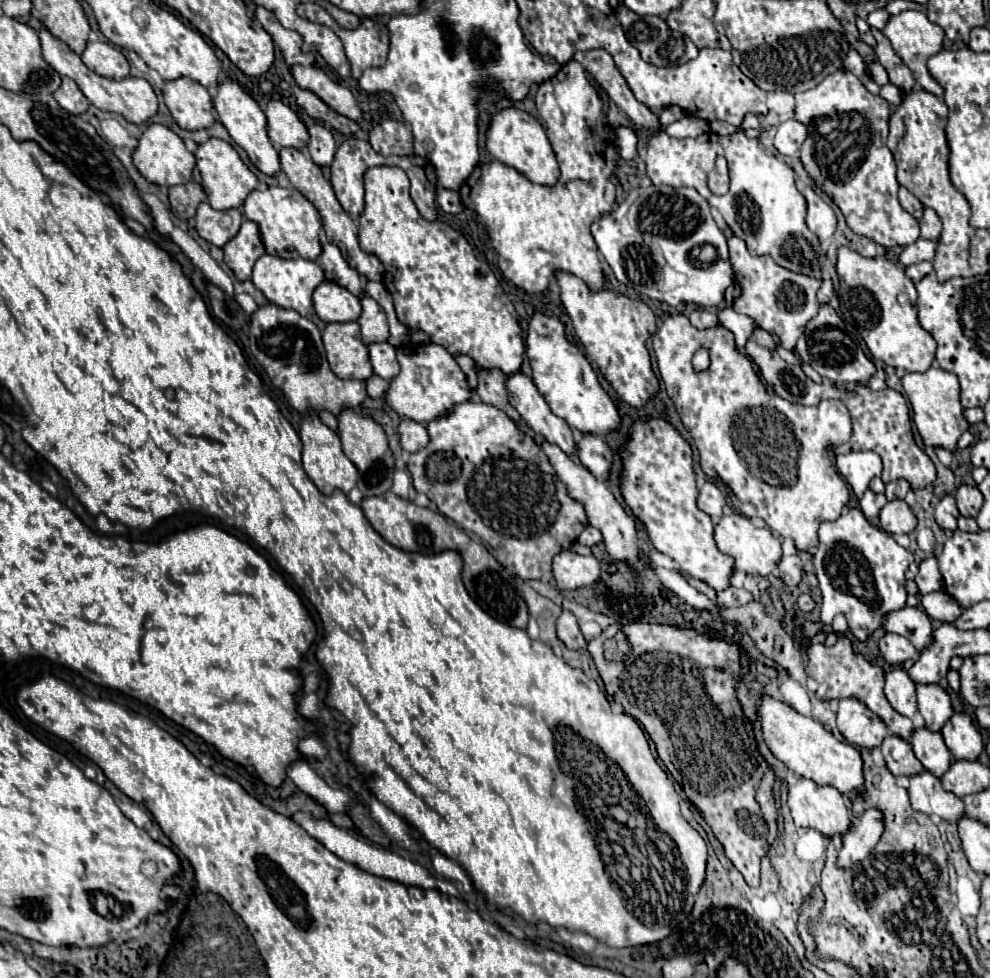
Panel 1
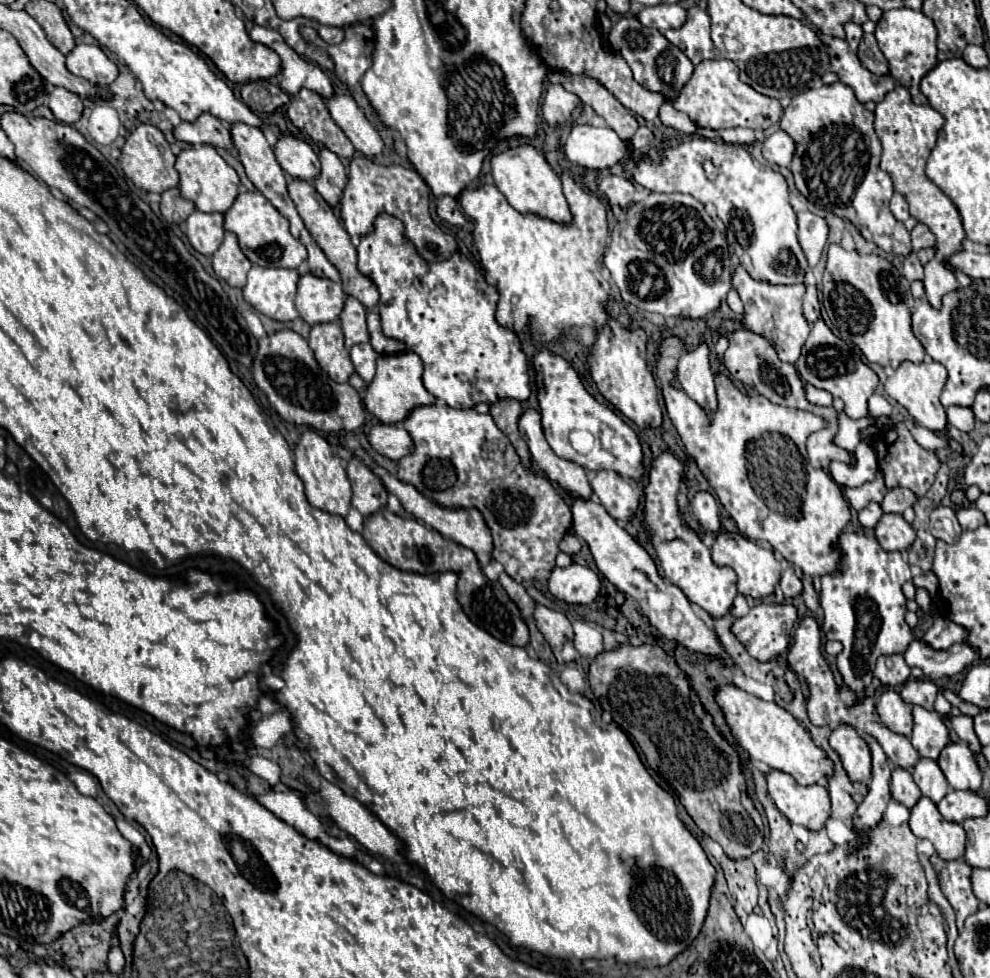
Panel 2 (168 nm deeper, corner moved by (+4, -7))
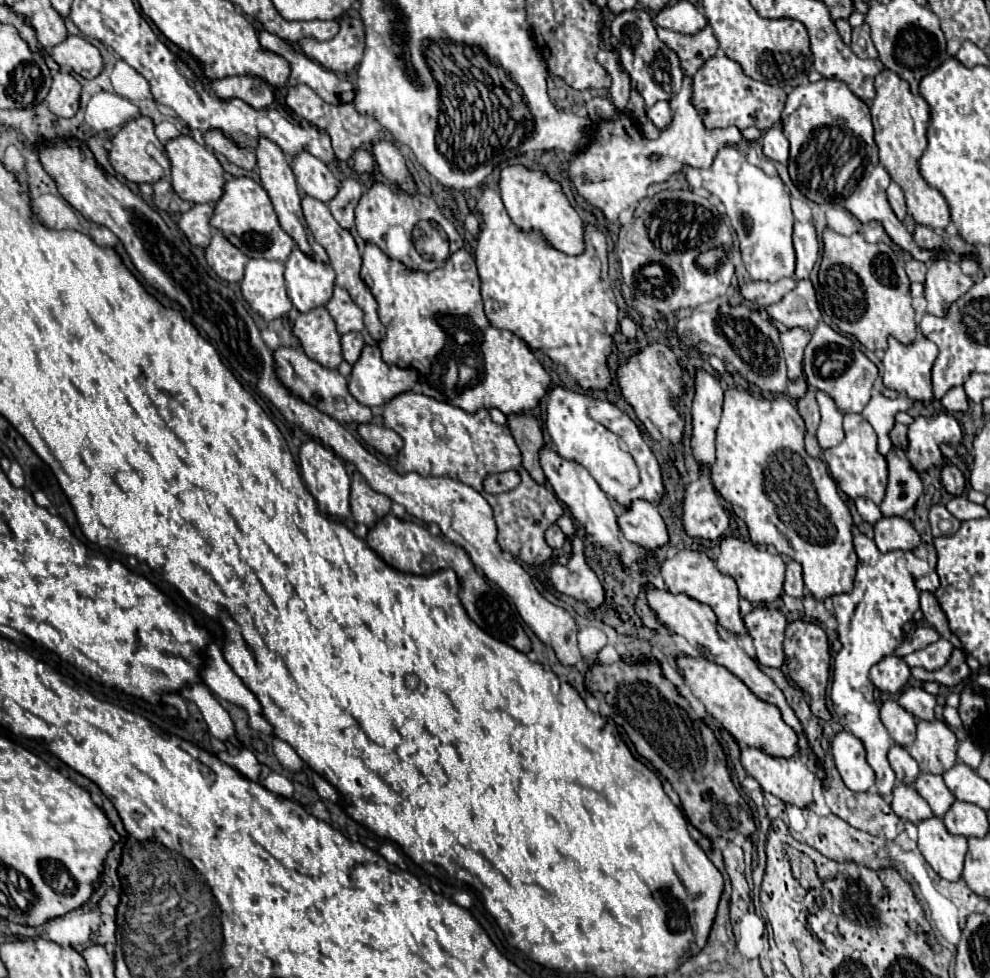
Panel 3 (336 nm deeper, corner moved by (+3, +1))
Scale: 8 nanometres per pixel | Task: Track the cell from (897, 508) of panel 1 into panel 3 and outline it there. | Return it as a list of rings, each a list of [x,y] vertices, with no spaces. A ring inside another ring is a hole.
[[[883,517],[875,523],[873,531],[873,541],[881,553],[889,553],[895,549],[913,551],[921,543],[921,537],[913,529],[913,525],[901,517]]]

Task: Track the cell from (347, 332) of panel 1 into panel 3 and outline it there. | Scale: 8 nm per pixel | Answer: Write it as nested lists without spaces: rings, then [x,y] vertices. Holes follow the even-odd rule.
[[[325,307],[301,313],[295,319],[293,335],[299,339],[307,357],[315,359],[327,369],[337,369],[343,361],[341,337]]]

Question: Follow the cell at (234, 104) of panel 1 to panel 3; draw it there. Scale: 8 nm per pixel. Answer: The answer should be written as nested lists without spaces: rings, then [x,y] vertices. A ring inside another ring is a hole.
[[[261,139],[259,141],[259,147],[257,147],[257,167],[259,167],[259,177],[261,177],[261,185],[263,189],[267,191],[271,203],[273,203],[273,209],[277,213],[277,219],[279,219],[279,225],[281,229],[293,237],[293,241],[297,243],[297,247],[307,253],[309,257],[315,255],[315,249],[311,247],[311,241],[309,241],[309,235],[307,235],[307,227],[303,223],[303,217],[301,217],[301,193],[299,193],[299,187],[297,187],[297,181],[295,181],[295,175],[293,175],[293,169],[287,161],[287,157],[283,155],[283,151],[271,143],[269,139]]]

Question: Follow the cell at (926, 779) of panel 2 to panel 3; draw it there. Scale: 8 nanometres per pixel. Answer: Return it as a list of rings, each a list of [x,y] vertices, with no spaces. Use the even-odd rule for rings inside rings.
[[[919,775],[915,789],[919,789],[919,795],[931,805],[935,817],[943,817],[943,813],[947,813],[947,809],[951,809],[951,805],[955,803],[955,797],[951,797],[951,791],[943,783],[941,775]]]

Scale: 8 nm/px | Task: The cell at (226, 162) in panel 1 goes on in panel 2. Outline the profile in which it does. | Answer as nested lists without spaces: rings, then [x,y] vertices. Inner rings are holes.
[[[198,145],[184,149],[176,159],[176,169],[180,173],[180,193],[184,199],[196,203],[196,209],[204,213],[226,213],[234,199],[240,193],[240,177],[238,173],[218,155],[218,151],[210,145]]]

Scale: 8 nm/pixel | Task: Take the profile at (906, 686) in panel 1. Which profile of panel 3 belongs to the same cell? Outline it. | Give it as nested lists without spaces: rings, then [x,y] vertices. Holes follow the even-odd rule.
[[[885,701],[881,705],[881,721],[897,745],[907,749],[915,741],[915,719],[899,703]]]

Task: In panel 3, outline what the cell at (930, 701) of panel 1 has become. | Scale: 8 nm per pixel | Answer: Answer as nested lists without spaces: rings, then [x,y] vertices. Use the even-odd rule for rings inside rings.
[[[919,721],[917,739],[909,747],[909,753],[923,773],[943,775],[947,769],[951,769],[951,765],[957,763],[955,747],[955,733],[943,721]]]

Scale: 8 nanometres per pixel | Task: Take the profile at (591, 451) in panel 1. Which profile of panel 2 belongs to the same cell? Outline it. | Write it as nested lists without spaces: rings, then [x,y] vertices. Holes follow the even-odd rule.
[[[600,469],[590,477],[590,485],[594,495],[600,499],[600,503],[614,519],[628,521],[636,513],[638,495],[628,481],[618,477],[618,473]]]

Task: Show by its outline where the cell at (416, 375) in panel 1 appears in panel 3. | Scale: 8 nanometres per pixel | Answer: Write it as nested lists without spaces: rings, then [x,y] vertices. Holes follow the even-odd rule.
[[[365,345],[361,357],[351,369],[349,393],[363,405],[383,405],[417,383],[413,369],[401,369],[381,359],[379,347]]]

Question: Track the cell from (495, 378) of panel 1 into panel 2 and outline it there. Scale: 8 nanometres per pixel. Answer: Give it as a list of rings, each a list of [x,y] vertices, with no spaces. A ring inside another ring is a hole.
[[[498,399],[490,405],[490,415],[496,421],[496,425],[502,429],[502,433],[510,439],[516,453],[522,457],[524,465],[530,465],[530,453],[528,445],[522,441],[518,433],[518,417],[522,413],[522,403],[516,399]]]

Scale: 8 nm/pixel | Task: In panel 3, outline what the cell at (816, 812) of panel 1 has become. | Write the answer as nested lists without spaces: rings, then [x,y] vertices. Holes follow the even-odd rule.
[[[741,747],[741,757],[739,757],[743,769],[755,777],[761,785],[761,789],[765,793],[771,793],[775,797],[779,797],[785,803],[797,805],[797,807],[807,807],[813,801],[813,783],[815,783],[815,773],[809,771],[809,767],[803,763],[803,759],[799,755],[795,757],[771,757],[769,753],[765,753],[763,749],[757,747]]]

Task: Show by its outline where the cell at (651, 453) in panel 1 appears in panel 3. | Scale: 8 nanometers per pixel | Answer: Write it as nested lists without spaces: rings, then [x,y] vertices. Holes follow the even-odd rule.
[[[681,549],[675,557],[667,559],[661,565],[661,577],[663,577],[669,593],[685,593],[691,599],[695,599],[703,605],[709,605],[715,611],[719,625],[725,627],[727,631],[737,633],[737,635],[747,633],[745,623],[743,623],[741,613],[739,613],[739,591],[737,591],[735,581],[729,575],[723,575],[703,551]]]

